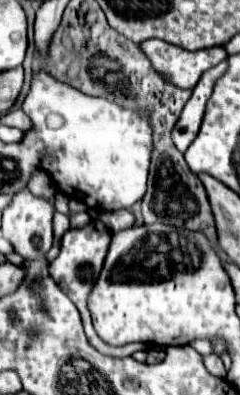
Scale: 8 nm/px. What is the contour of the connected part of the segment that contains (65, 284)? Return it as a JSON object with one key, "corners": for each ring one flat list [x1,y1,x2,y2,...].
{"corners":[[98,219,90,221,88,225,80,227,80,229,68,229,62,237,62,247,60,247,60,255,52,261,50,265,50,273,52,277,62,285,64,293,72,299,72,303,78,307,80,315,82,315,82,323,84,323,84,331,88,335,88,341,96,347,96,351,100,351,102,355,108,355,108,357,128,357,132,355,134,351,142,351,146,349,148,345,146,343,128,343,128,345,122,345,122,347,110,347,106,345,104,341,100,341,100,337,96,335,94,327,92,327,92,319,90,319,90,311,86,309,86,291,92,289,92,285,96,283,98,275,100,275,100,269,102,269,102,263,104,263,104,257,108,253,108,247,110,247,110,241,112,241,112,233,110,229]]}

